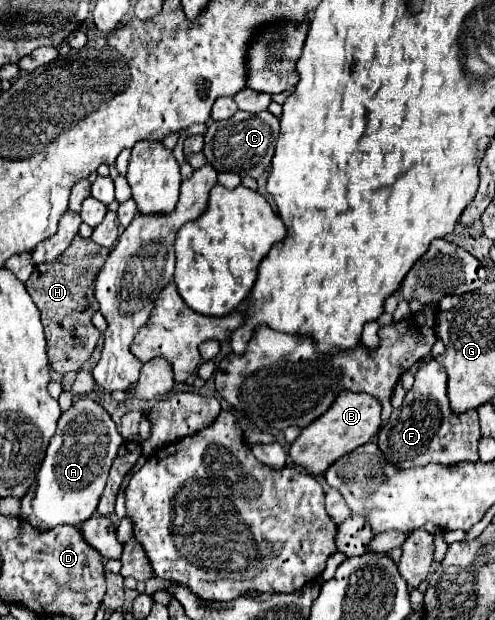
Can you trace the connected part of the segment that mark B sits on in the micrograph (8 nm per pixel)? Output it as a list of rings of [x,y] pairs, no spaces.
[[[343,391],[337,395],[333,405],[313,423],[309,423],[299,437],[293,441],[289,455],[291,459],[307,469],[311,475],[323,475],[337,457],[343,457],[345,453],[357,449],[359,445],[365,445],[373,439],[373,435],[379,431],[381,425],[381,403],[375,397],[369,397],[369,393],[353,393]]]

